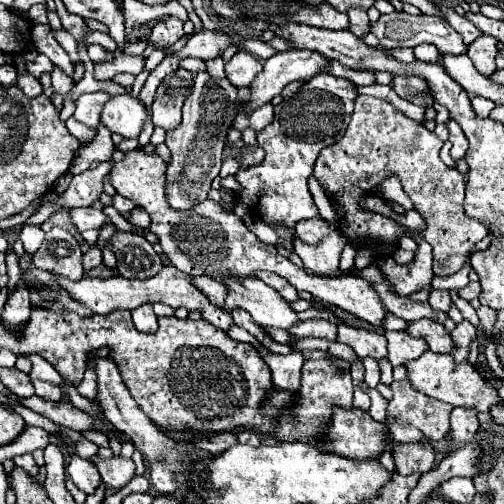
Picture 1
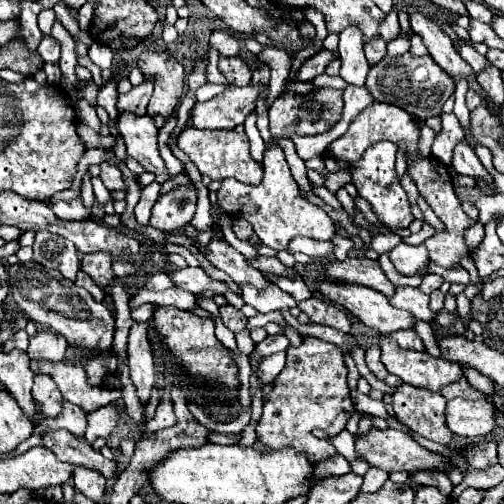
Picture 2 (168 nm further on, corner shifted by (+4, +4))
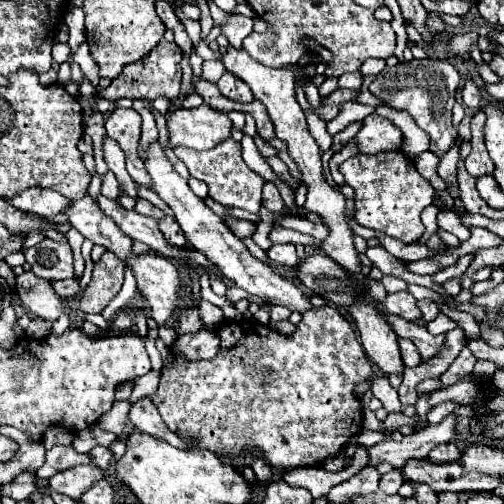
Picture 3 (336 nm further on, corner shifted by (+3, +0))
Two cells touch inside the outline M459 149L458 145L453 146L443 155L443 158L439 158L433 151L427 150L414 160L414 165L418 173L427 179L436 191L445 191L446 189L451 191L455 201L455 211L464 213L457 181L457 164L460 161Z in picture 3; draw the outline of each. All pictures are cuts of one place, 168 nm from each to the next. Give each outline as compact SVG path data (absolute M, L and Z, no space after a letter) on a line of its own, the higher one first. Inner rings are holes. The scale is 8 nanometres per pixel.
M453 146L443 158L440 158L439 166L437 167L437 173L441 176L441 179L445 181L448 190L451 191L452 198L454 199L454 209L458 213L464 213L464 205L460 198L460 190L458 190L457 181L457 164L459 164L459 147Z
M430 150L421 153L421 155L414 160L414 165L418 173L420 173L424 179L427 179L436 191L445 191L446 189L448 190L448 187L437 173L439 163L440 158Z

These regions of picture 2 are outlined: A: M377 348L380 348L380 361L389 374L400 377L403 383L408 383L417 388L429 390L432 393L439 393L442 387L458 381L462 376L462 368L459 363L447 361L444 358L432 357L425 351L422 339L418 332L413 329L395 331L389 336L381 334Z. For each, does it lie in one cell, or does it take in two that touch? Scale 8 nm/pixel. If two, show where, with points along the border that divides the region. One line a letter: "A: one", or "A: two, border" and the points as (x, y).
A: two, border (388, 337), (403, 348), (424, 351)

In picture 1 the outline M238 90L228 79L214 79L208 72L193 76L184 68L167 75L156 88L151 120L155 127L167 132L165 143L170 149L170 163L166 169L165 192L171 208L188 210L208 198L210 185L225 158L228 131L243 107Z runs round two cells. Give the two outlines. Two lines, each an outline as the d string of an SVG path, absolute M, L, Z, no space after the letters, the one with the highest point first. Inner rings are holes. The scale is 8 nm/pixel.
M179 68L167 75L156 93L151 106L151 120L155 127L162 127L166 132L176 129L184 116L186 98L193 87L193 74Z
M199 72L193 78L193 87L186 98L184 116L176 129L167 131L166 145L170 149L170 163L166 169L166 198L171 208L181 211L188 210L208 198L211 183L217 177L225 158L224 149L227 146L228 131L232 127L236 114L243 105L238 100L238 90L228 79L214 79L208 72Z

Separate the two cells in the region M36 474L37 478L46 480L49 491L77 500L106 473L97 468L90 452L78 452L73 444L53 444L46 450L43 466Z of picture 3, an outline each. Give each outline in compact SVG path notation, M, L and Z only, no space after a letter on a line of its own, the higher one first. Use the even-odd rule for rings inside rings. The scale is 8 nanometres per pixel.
M53 444L53 447L46 450L43 466L37 469L37 478L47 480L54 473L60 473L60 471L65 471L65 469L82 464L96 466L90 452L78 452L73 447L73 444L69 444L68 446Z
M87 464L75 465L70 467L70 469L54 473L54 475L49 477L46 480L47 489L77 500L90 485L94 485L94 482L104 478L105 474L97 466L93 467Z

